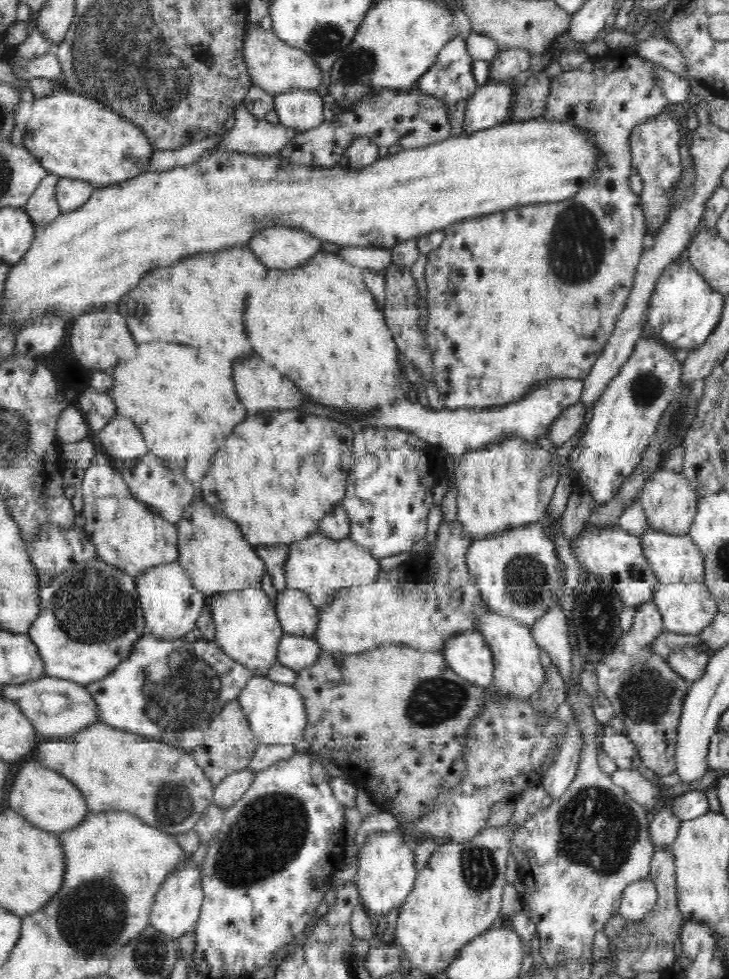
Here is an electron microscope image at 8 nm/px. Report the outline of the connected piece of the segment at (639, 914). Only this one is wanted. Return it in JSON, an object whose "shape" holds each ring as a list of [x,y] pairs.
{"shape":[[[650,878],[640,880],[626,887],[619,907],[624,921],[638,922],[651,912],[658,902],[658,891]]]}

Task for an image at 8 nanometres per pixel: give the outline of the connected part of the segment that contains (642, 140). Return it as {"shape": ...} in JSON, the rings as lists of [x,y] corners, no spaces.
{"shape":[[[668,111],[648,118],[647,121],[637,124],[630,133],[629,143],[632,152],[632,164],[643,180],[643,189],[640,194],[644,216],[646,217],[647,234],[666,224],[671,200],[667,195],[680,180],[683,169],[682,158],[679,156],[679,142],[685,137],[681,125],[668,115]]]}

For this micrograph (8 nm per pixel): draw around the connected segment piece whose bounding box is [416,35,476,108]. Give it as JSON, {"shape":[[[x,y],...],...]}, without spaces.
{"shape":[[[454,35],[438,53],[437,61],[419,78],[416,88],[436,100],[444,101],[448,108],[460,99],[468,100],[476,92],[476,81],[472,75],[472,58],[467,53],[466,37]]]}

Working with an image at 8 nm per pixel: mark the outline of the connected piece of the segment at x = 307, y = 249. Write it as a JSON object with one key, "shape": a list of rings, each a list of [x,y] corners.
{"shape":[[[274,225],[260,229],[246,245],[264,266],[288,270],[306,265],[316,253],[322,251],[323,241],[304,229]]]}

